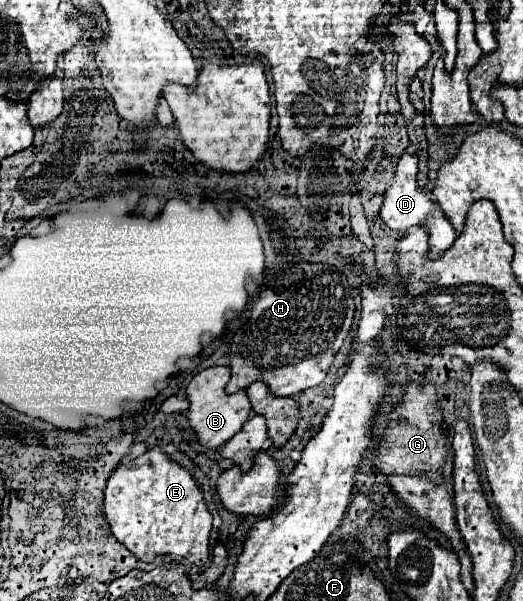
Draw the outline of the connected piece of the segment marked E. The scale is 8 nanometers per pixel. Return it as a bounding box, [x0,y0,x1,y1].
[103,448,211,566]

